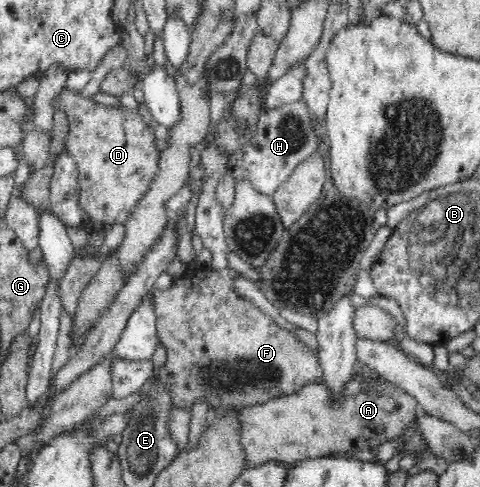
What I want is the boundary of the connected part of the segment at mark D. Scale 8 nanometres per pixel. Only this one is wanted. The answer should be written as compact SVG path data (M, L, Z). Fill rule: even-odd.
M64 89L60 95L52 105L64 109L70 123L66 149L80 171L80 206L90 215L90 223L84 228L88 232L92 221L101 222L106 227L123 224L131 207L147 191L157 173L157 138L139 111L98 104L77 91Z

